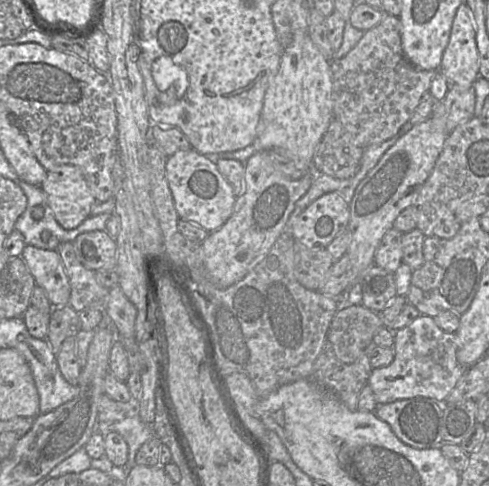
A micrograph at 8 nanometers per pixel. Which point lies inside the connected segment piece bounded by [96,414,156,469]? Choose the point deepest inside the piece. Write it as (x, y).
(135, 432)

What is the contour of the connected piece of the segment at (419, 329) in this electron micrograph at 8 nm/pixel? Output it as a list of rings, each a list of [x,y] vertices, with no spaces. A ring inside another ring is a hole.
[[[420,315],[410,325],[397,330],[392,348],[395,353],[393,361],[386,367],[373,369],[368,379],[367,385],[373,390],[378,405],[417,397],[445,401],[467,370],[457,359],[456,333],[444,332],[430,316]]]

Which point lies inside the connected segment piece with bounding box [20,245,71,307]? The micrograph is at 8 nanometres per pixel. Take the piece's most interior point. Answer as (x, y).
(46, 266)

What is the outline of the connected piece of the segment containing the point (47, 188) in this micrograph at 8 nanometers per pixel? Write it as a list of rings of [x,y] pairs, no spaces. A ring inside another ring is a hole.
[[[86,162],[86,167],[79,169],[70,165],[57,167],[47,172],[46,179],[41,183],[40,187],[44,190],[48,198],[48,205],[52,209],[57,222],[66,230],[78,227],[87,217],[91,215],[91,208],[97,202],[106,202],[110,193],[115,191],[115,180],[113,177],[113,169],[116,163],[103,163],[102,165],[94,162]]]

